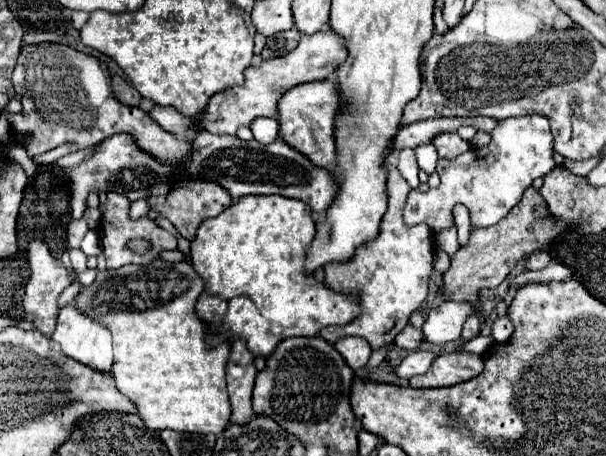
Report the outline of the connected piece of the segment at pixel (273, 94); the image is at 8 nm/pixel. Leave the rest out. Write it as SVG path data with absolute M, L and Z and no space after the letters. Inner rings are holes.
M332 29L318 31L314 35L300 33L300 43L294 51L284 57L262 61L256 67L246 69L246 81L240 87L228 87L226 91L214 95L208 101L206 115L198 119L196 129L206 129L214 135L236 135L240 127L250 127L256 117L278 117L278 101L292 87L308 81L328 79L348 57L348 49L344 47L344 39L336 37Z

